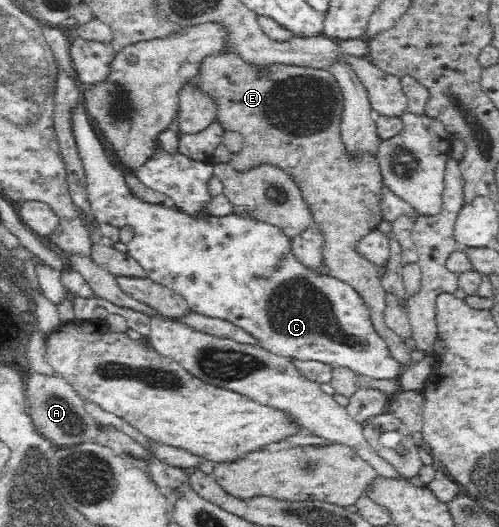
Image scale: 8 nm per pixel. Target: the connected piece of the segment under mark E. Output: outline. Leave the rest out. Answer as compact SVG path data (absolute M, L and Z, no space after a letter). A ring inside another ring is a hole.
M226 52L204 55L199 61L192 82L196 82L199 92L209 96L215 104L213 122L225 130L239 132L244 139L242 152L231 156L231 165L247 169L258 163L272 163L296 179L313 220L323 234L328 274L345 281L363 298L372 326L400 364L401 390L421 391L435 367L432 356L427 355L417 365L411 365L411 351L404 344L405 340L390 330L381 317L386 291L378 283L378 265L366 261L353 248L356 237L382 222L376 206L379 186L384 184L374 156L362 155L349 160L344 153L337 131L342 101L334 77L324 69L282 64L248 65ZM406 366L411 368L404 371Z

